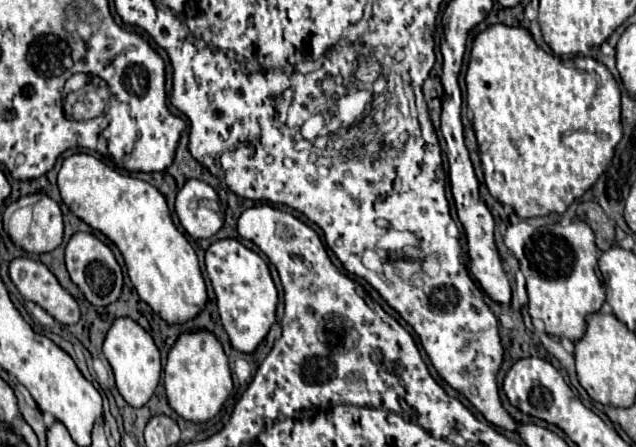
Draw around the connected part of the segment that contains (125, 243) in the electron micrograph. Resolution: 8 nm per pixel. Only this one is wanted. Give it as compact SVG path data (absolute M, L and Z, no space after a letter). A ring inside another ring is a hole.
M77 152L63 160L57 186L69 210L103 232L123 254L129 278L143 302L147 302L169 324L187 322L207 302L205 282L197 254L187 238L175 228L165 196L145 180L121 174L99 158Z

